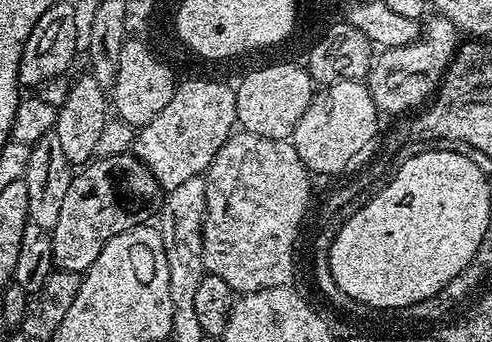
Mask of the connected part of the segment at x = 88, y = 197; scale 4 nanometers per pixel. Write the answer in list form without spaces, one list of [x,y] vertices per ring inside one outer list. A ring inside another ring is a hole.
[[[137,156],[95,158],[72,178],[56,226],[52,230],[52,254],[55,265],[64,272],[85,274],[100,258],[100,250],[121,232],[139,227],[159,203],[160,189],[152,170]]]

